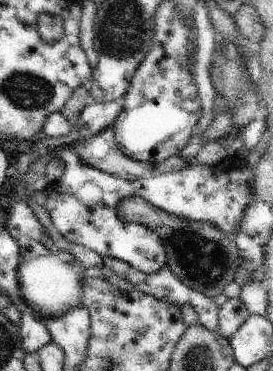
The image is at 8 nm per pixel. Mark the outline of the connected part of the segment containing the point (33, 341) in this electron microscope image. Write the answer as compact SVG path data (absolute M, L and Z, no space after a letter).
M29 308L24 309L18 326L23 341L22 347L26 353L39 352L42 347L53 341L45 322Z

